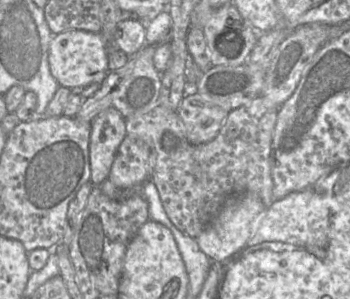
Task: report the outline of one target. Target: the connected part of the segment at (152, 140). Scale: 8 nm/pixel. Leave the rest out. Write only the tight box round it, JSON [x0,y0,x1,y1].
[125,96,279,238]

